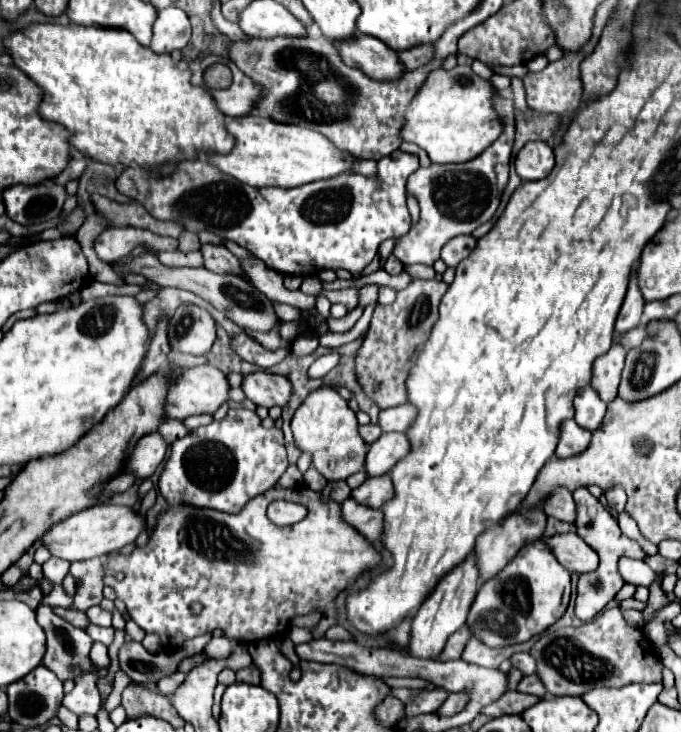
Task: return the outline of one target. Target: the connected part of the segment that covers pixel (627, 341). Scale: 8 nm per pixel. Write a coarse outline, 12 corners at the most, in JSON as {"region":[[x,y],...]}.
{"region":[[646,326],[618,336],[624,348],[636,348],[646,336]]}

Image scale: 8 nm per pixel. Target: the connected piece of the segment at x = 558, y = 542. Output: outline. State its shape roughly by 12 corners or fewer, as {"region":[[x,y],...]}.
{"region":[[576,534],[542,538],[568,572],[596,570],[596,552]]}

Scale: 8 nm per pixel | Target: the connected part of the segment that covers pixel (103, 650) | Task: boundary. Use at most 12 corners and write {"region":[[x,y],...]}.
{"region":[[94,642],[90,660],[108,668],[108,648]]}

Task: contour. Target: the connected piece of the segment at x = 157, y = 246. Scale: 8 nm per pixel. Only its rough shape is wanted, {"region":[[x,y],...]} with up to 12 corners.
{"region":[[106,228],[94,240],[110,264],[136,246],[158,254],[176,250],[176,238],[142,228]]}

